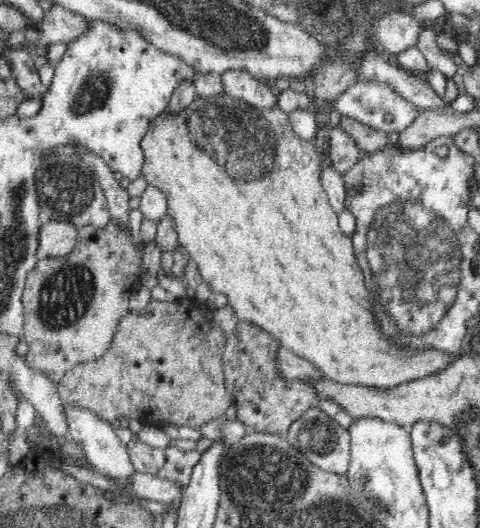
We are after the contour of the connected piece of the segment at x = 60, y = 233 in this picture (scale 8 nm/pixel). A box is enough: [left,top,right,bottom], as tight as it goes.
[38,221,79,258]

